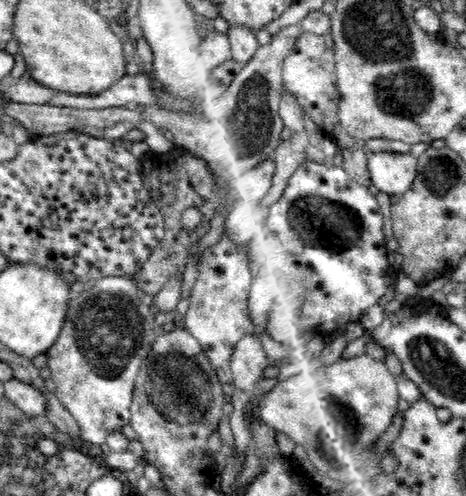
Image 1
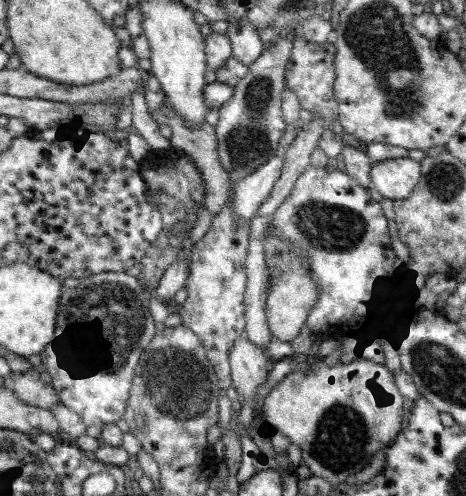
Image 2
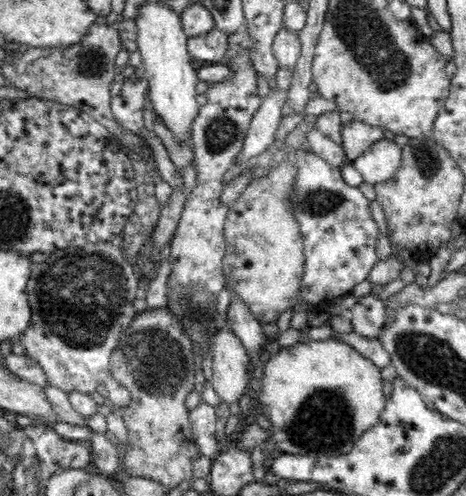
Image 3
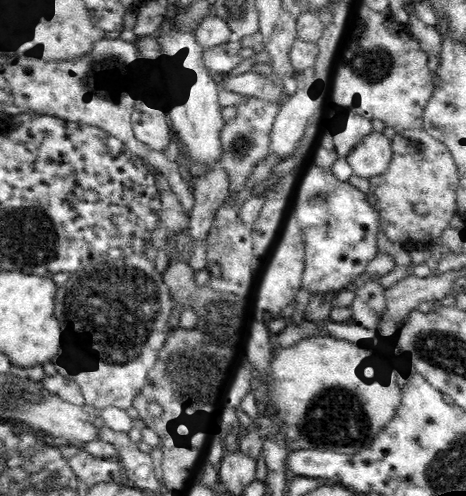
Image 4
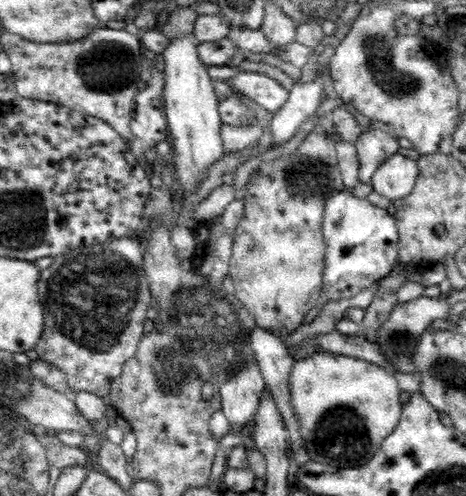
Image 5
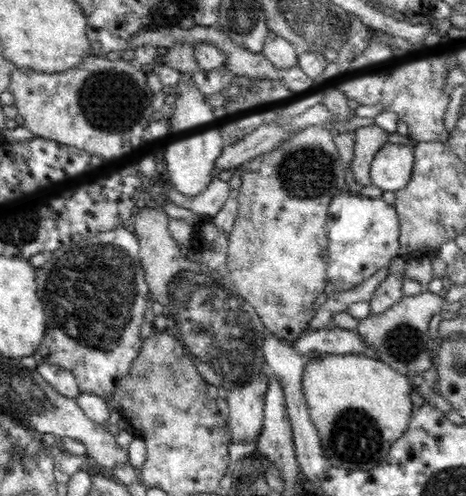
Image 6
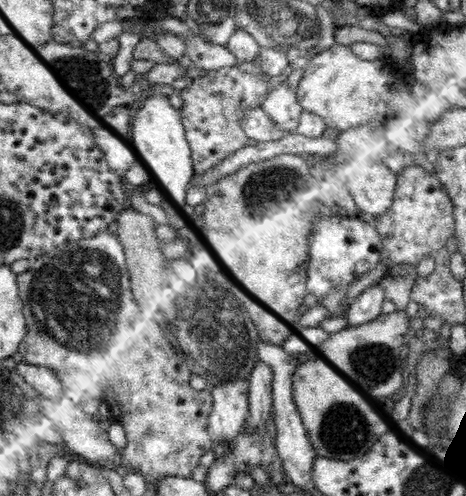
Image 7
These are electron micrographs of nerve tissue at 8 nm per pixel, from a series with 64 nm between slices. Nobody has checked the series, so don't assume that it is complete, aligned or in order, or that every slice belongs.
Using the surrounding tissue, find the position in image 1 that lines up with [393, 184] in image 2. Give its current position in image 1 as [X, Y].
[391, 179]

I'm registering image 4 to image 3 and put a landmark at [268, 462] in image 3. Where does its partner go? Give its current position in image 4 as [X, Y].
[275, 459]

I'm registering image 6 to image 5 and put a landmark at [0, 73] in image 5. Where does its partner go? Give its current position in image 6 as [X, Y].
[7, 111]

